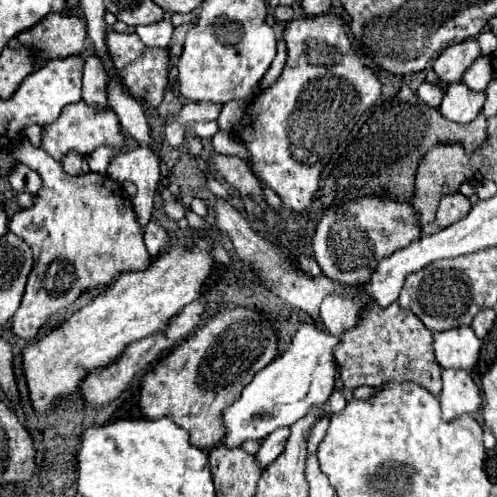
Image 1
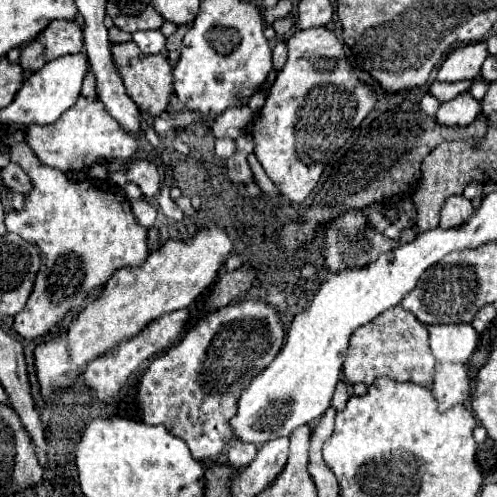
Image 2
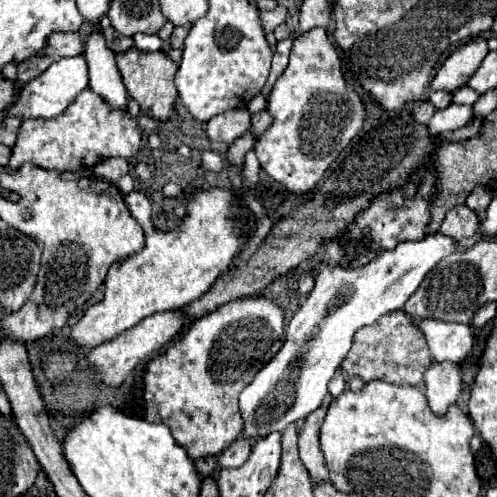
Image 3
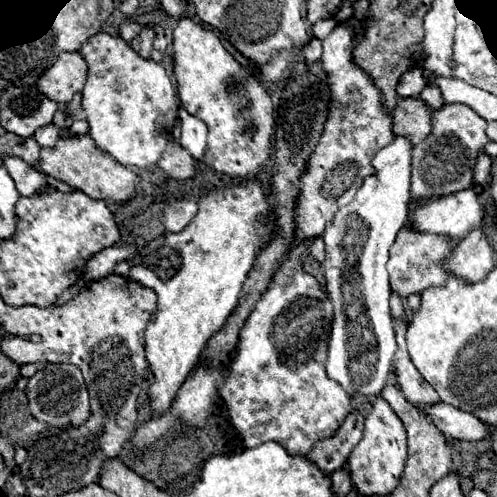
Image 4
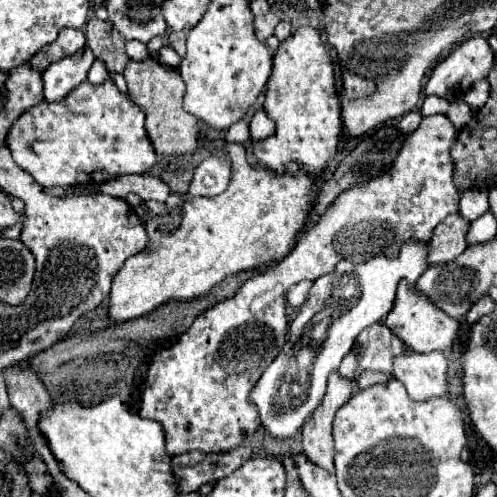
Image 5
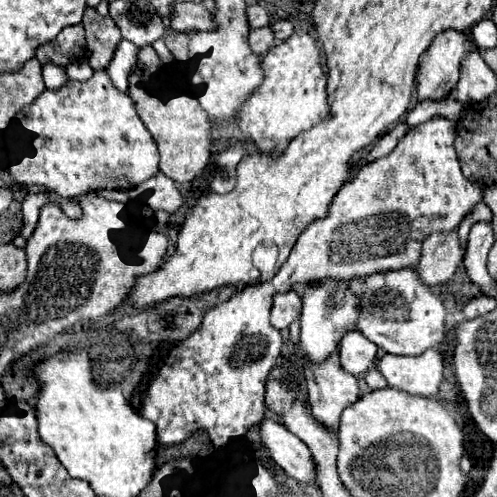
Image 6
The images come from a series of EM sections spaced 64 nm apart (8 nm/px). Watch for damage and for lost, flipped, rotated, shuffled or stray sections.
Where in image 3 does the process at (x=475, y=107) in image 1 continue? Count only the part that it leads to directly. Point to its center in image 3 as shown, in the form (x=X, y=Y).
(x=456, y=116)

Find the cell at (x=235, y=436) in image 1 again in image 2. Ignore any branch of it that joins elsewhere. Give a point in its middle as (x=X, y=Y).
(x=298, y=387)

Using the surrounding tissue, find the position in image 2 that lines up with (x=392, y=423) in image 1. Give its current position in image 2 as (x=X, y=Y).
(x=391, y=420)

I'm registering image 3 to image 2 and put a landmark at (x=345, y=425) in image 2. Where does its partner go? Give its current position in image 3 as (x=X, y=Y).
(x=339, y=421)

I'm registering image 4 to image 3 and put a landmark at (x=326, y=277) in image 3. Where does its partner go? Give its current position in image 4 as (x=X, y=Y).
(x=329, y=229)

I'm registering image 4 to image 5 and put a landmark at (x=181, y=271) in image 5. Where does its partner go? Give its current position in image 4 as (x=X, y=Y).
(x=199, y=302)

